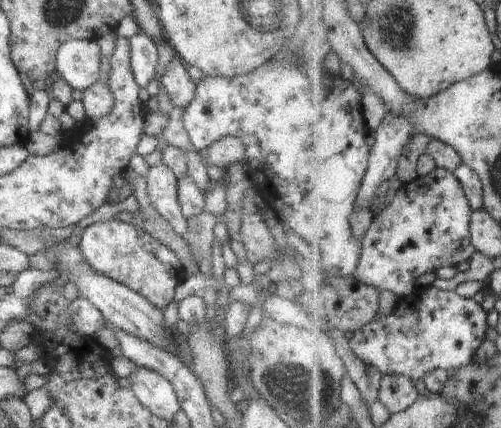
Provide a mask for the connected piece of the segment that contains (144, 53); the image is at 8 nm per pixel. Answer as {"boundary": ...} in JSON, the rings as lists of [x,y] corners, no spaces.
{"boundary":[[[142,33],[129,38],[131,43],[131,69],[139,87],[146,88],[147,83],[155,78],[159,55],[157,45]]]}

